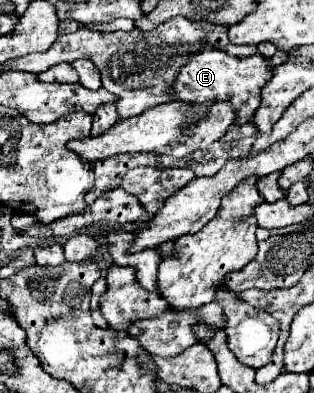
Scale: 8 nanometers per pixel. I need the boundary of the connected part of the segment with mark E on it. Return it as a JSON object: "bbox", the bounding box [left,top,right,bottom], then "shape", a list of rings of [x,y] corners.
{"bbox":[172,48,272,124],"shape":[[[204,48],[180,70],[180,74],[174,80],[176,84],[172,84],[172,88],[176,88],[176,100],[190,102],[196,108],[204,108],[204,110],[208,110],[212,106],[212,102],[230,100],[238,114],[236,122],[246,124],[246,122],[250,122],[252,110],[258,108],[260,88],[270,78],[272,78],[272,66],[260,54],[254,54],[248,58],[236,58],[222,50]]]}

